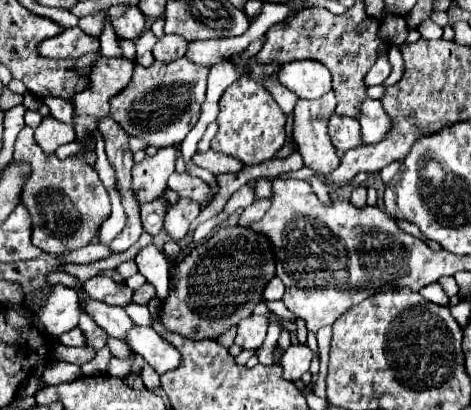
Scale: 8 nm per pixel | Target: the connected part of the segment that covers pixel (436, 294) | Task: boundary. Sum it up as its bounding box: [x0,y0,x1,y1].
[420,284,449,306]

